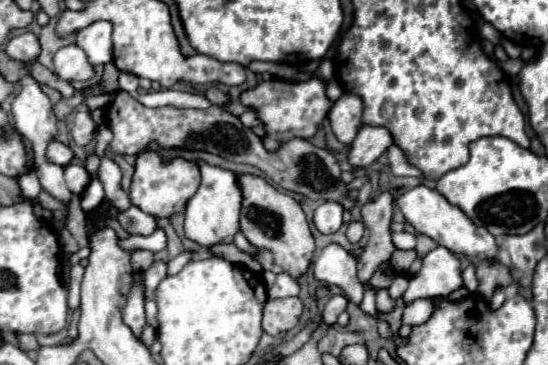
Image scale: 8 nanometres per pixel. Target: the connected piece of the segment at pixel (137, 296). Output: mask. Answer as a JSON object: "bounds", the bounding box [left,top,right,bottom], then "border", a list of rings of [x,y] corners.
{"bounds":[122,285,146,339],"border":[[[134,285],[128,293],[126,307],[122,309],[124,323],[132,329],[132,333],[140,339],[142,331],[146,329],[146,317],[144,317],[144,285]]]}

